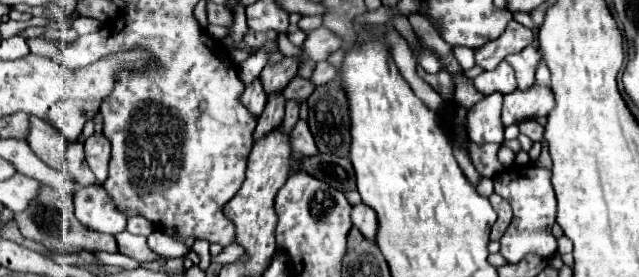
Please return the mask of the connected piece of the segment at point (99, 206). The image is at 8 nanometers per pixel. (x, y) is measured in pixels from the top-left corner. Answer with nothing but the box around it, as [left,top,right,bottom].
[74,188,126,236]

